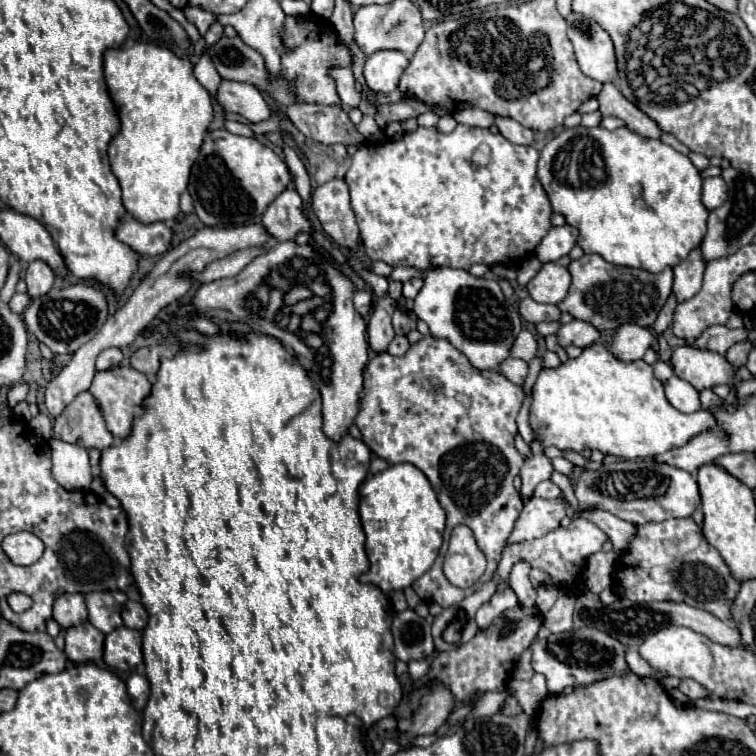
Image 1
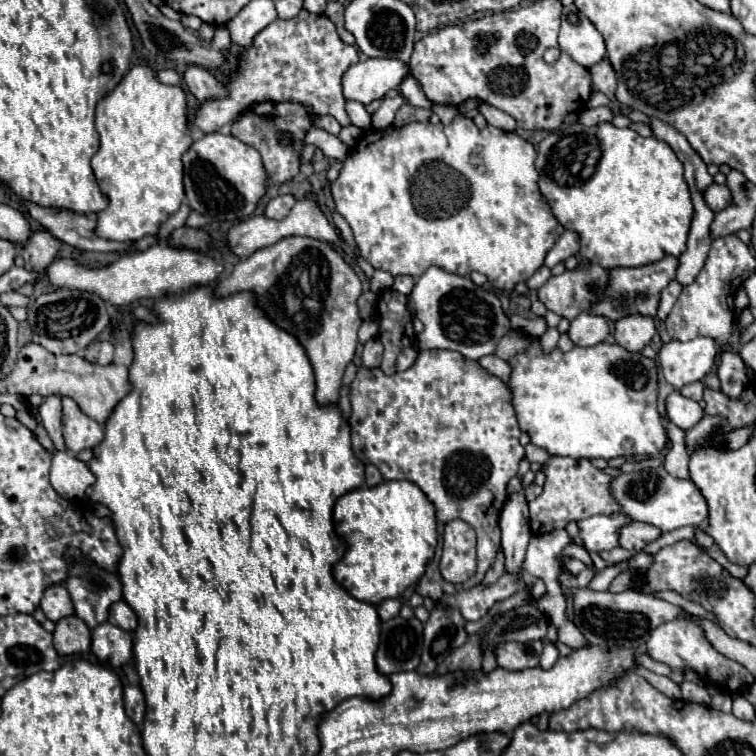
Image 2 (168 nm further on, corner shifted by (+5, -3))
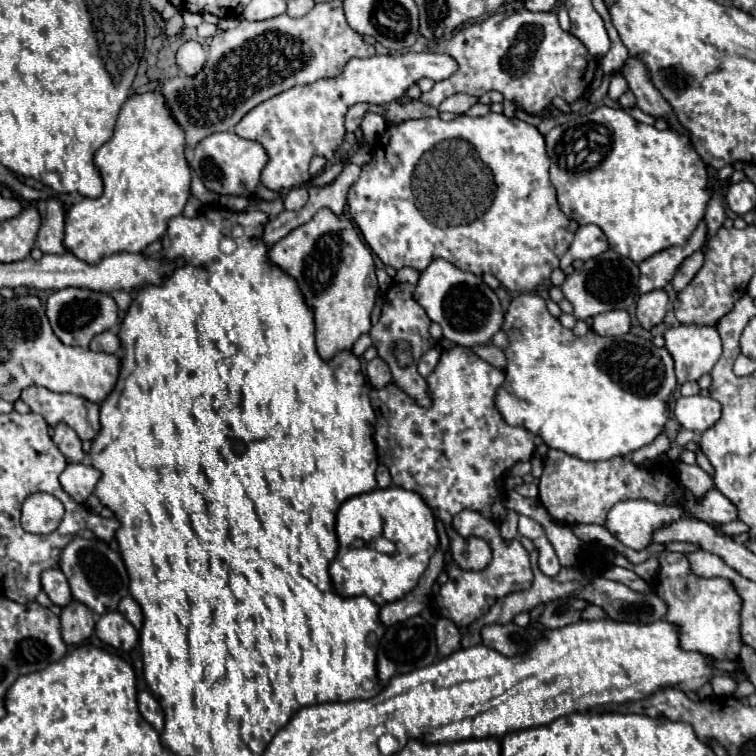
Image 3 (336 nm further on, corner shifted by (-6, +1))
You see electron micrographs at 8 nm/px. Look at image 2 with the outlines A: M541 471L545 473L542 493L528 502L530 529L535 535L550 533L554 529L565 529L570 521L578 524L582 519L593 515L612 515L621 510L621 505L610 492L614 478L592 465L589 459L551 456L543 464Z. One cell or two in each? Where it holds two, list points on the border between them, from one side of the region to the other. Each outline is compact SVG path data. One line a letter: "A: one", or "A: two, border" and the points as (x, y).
A: one

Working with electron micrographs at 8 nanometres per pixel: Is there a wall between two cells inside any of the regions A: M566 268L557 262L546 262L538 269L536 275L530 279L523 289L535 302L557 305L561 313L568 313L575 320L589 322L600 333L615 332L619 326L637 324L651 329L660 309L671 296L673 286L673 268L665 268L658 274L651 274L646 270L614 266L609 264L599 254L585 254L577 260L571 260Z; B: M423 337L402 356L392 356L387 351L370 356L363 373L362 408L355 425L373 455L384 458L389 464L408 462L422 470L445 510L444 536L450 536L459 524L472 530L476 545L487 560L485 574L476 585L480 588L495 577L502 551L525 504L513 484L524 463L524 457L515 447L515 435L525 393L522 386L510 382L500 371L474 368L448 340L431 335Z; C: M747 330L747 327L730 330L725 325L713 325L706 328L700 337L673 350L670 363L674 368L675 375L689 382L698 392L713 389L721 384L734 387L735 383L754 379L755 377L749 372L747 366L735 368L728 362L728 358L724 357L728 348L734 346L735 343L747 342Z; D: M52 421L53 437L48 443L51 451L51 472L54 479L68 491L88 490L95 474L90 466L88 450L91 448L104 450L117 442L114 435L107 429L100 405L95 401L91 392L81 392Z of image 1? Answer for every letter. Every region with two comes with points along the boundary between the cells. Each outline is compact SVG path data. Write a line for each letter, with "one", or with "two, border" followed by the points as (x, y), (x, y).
A: two, border (567, 268), (570, 283), (565, 295), (557, 305)
B: one
C: two, border (686, 344), (698, 349), (713, 350), (723, 356)
D: two, border (53, 437), (69, 443), (82, 445), (87, 451)

